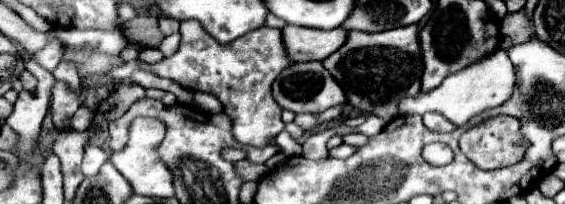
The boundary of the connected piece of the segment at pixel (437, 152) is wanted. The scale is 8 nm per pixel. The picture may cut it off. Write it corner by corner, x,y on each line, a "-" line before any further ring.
432,143
423,148
422,156
433,166
443,166
453,160
454,153
451,148
445,144

